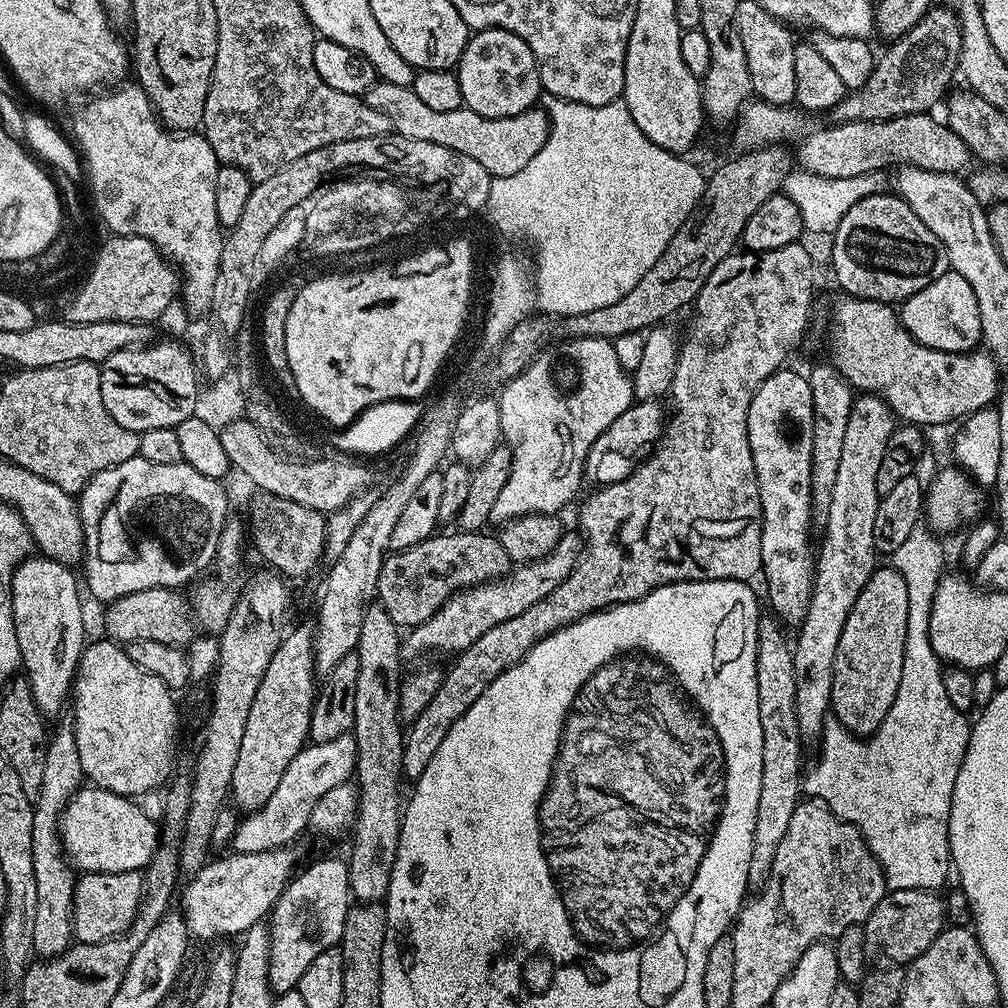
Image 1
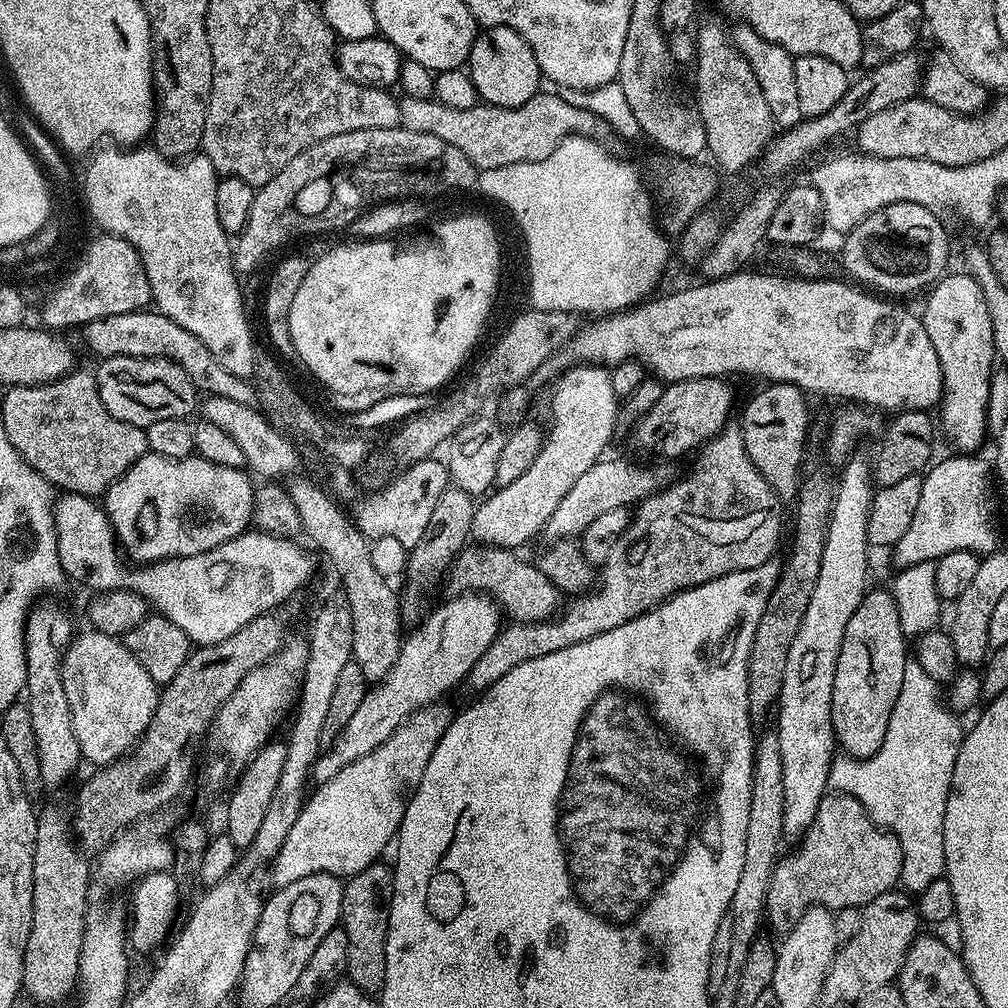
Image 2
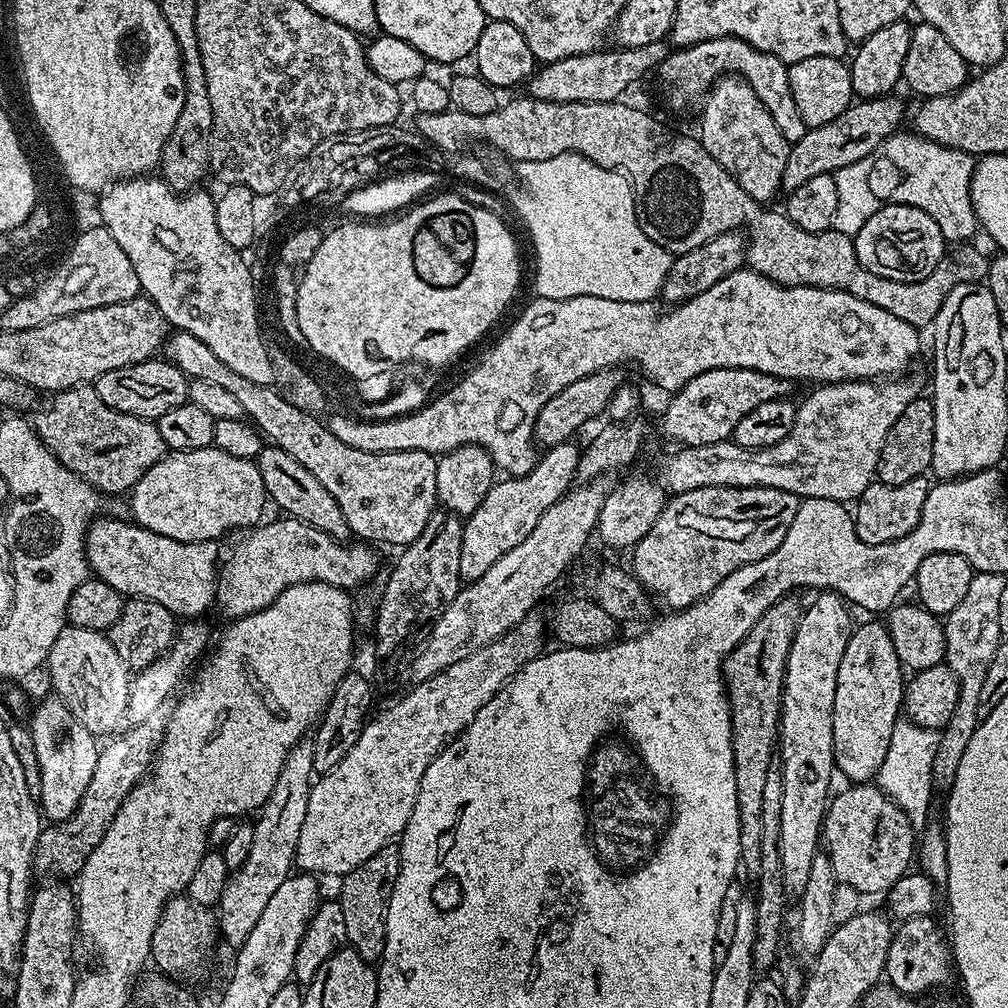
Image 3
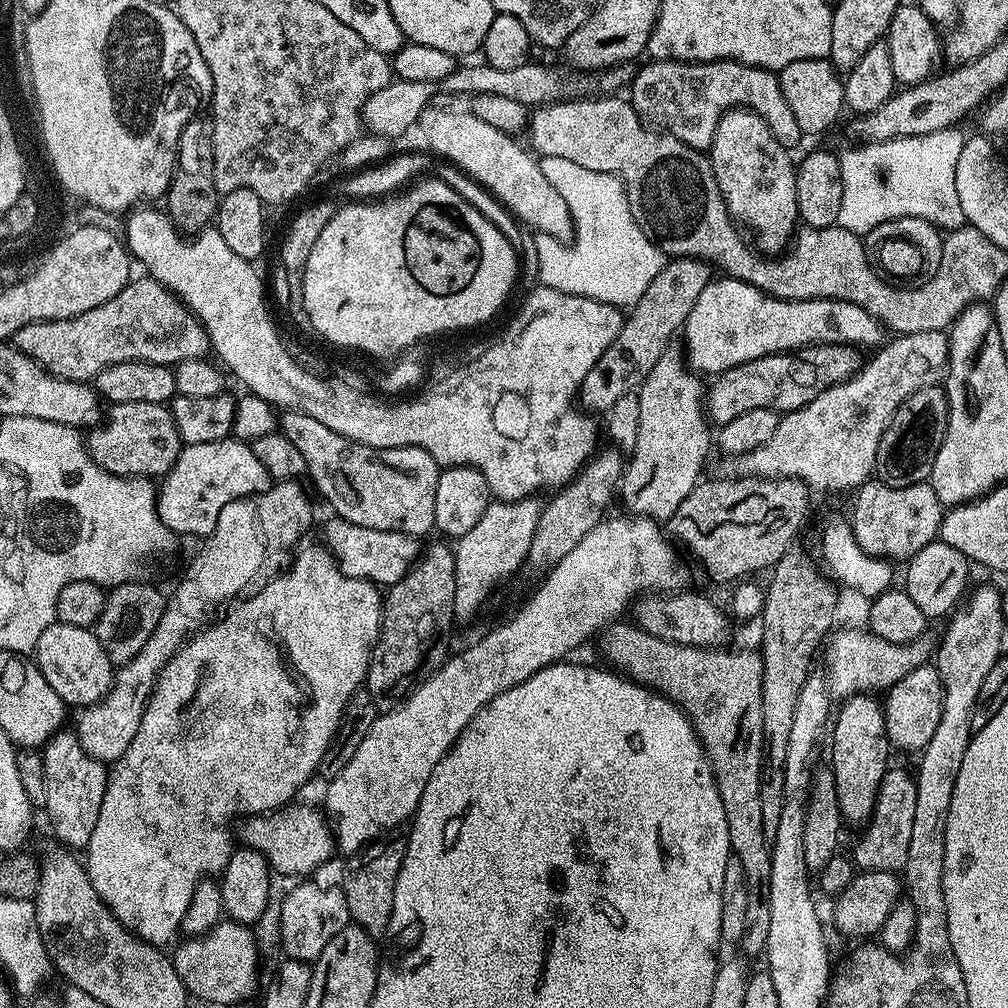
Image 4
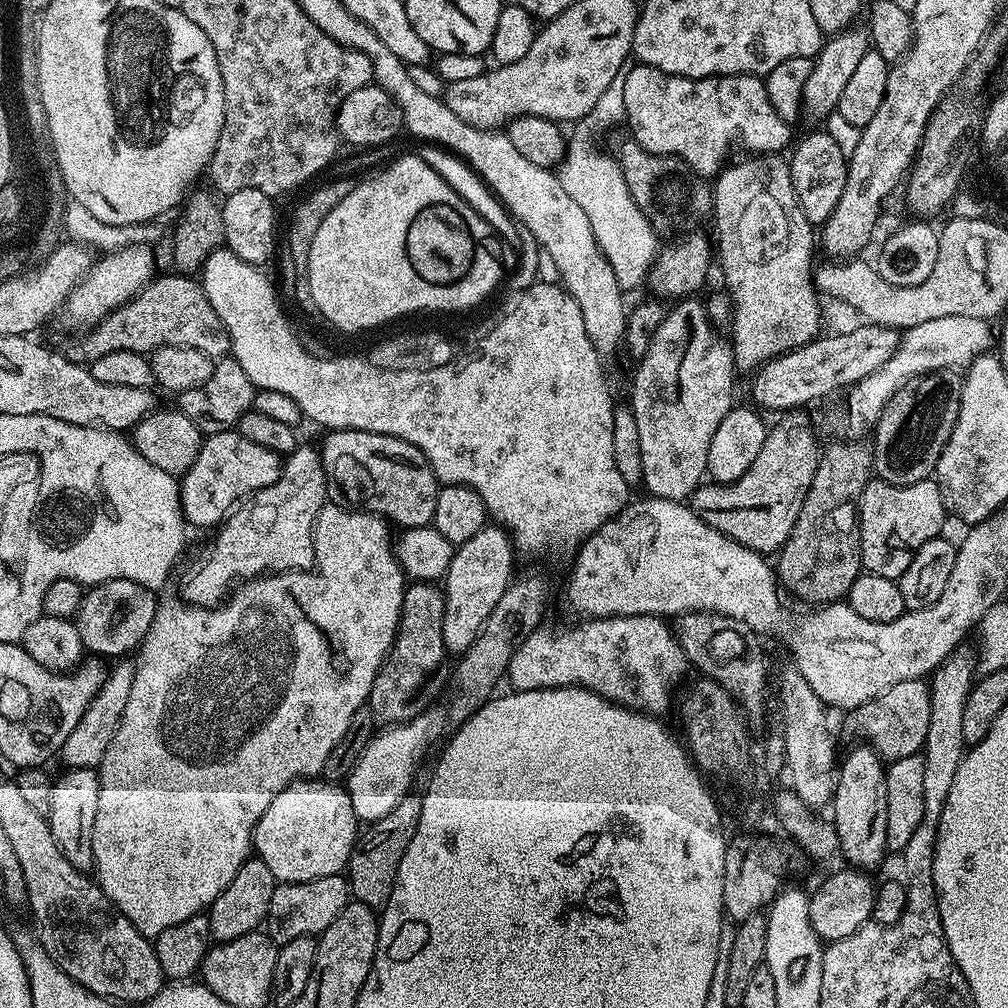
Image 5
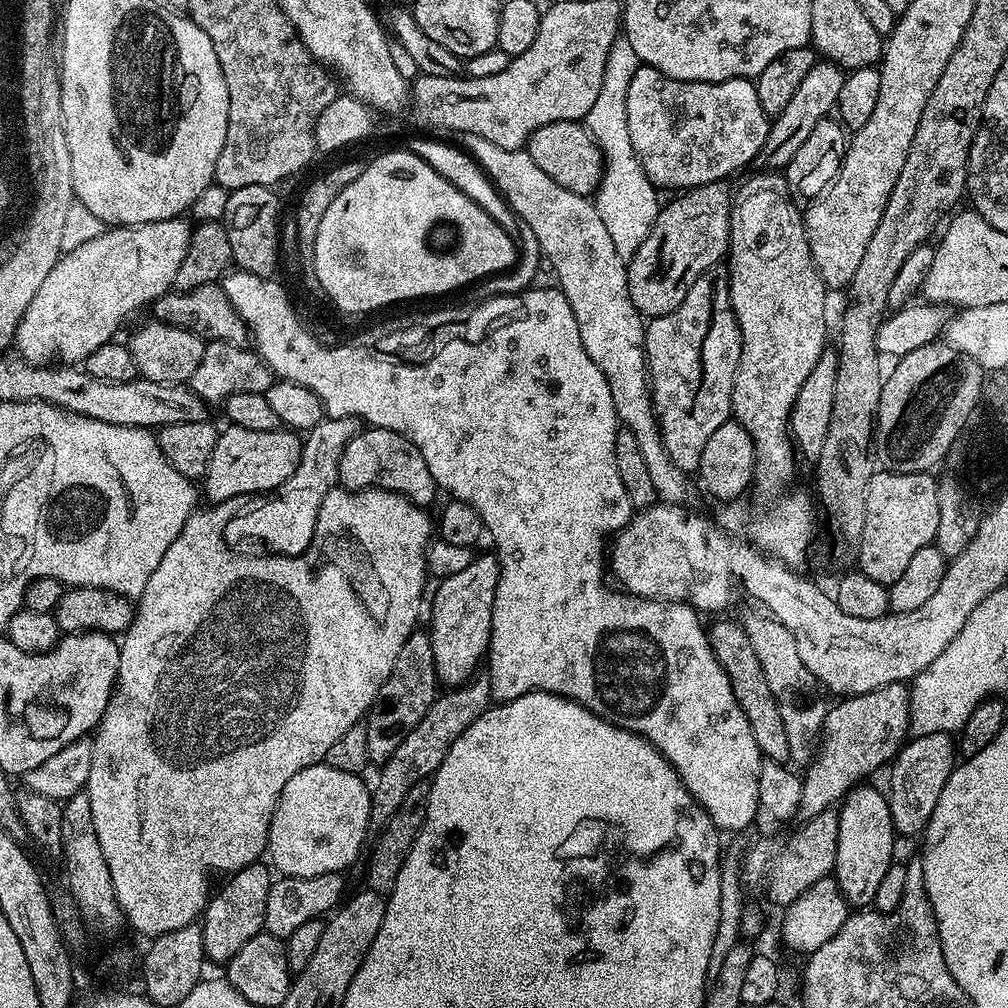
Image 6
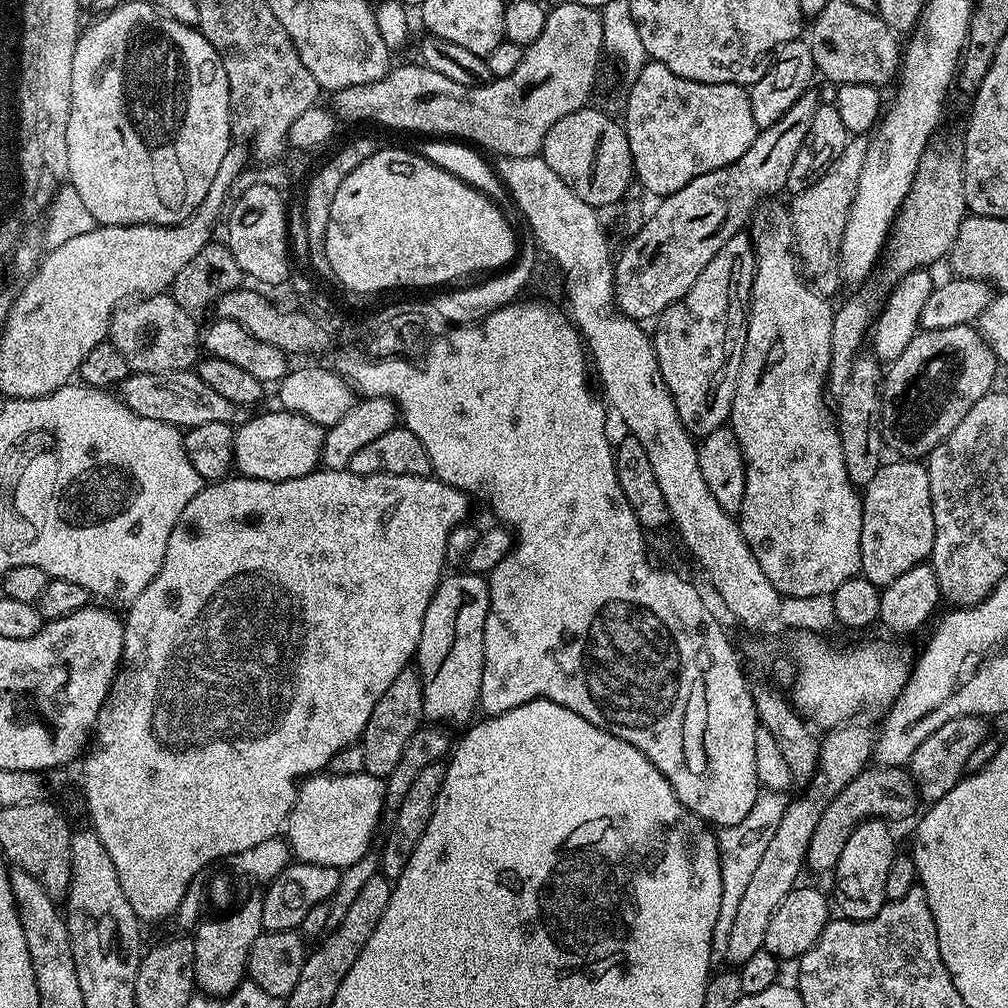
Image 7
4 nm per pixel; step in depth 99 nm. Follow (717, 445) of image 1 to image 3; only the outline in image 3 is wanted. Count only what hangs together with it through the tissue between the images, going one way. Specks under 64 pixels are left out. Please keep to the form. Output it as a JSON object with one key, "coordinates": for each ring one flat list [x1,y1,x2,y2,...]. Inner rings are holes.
{"coordinates":[[706,488,675,494,665,503,662,514,650,526,650,530,631,549,630,571,637,582,668,610,688,608,703,600,714,586,722,582,734,570,750,566,766,554,778,550,794,514,798,514,801,497,793,492,776,492,772,488]]}

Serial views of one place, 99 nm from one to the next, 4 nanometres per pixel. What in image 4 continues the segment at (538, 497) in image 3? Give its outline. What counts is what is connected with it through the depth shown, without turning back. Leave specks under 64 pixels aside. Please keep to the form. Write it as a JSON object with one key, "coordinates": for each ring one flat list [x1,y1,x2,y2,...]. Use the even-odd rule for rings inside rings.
{"coordinates":[[536,498,496,500,481,520,455,541,454,614,457,621,470,619,507,576,525,567,530,542,534,542,534,530,540,521,542,504,538,501]]}

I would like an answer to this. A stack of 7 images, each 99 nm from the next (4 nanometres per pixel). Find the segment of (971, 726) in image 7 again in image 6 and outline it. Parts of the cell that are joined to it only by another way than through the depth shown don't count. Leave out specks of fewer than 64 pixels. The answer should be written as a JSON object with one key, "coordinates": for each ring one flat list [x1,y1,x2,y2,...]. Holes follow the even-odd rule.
{"coordinates":[[941,730,909,739,896,753,896,759,891,761,892,777,888,780,886,795,890,806,890,818,901,837,919,837,928,824,930,814,934,814,934,806,938,806,942,786,946,786,946,778,950,778,953,768,958,763,957,741,948,736,951,735]]}

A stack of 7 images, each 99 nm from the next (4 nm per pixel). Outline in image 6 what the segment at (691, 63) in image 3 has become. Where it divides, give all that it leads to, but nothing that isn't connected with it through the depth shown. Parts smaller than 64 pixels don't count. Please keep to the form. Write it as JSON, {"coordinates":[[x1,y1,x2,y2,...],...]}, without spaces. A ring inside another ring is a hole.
{"coordinates":[[642,66,634,78,630,78,630,90,626,94,626,126,630,130,630,142,634,142,634,154,638,154,650,182,660,190,687,190,727,181,727,176,734,175,748,163,751,165,768,137,770,117,762,110,758,90,751,79,723,80,717,84,675,80]]}

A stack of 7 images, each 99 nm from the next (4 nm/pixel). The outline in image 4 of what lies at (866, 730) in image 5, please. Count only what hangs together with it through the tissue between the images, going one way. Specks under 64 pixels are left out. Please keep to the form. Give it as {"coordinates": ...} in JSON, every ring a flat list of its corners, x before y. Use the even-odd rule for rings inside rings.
{"coordinates":[[932,662,910,670,906,678,887,689,882,703,888,743,893,749,901,748,902,751,913,754,923,752,926,742,930,742,930,737,934,735,934,730,938,726,938,718,942,718,943,693,942,678]]}

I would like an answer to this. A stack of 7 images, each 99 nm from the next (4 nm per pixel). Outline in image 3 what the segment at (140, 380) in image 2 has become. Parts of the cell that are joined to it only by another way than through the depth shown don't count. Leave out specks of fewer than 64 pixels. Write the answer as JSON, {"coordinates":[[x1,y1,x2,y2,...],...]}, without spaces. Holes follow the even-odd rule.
{"coordinates":[[153,358,141,364,131,364,122,366,118,370,110,370,94,381,94,387,98,398,102,398,102,402,106,402,106,406,110,406,122,414,134,414,143,420,156,421,159,416,166,414,166,410,174,410,174,406,188,403,188,381,188,377,182,374,182,370,178,370,178,366,168,363,163,358]]}

